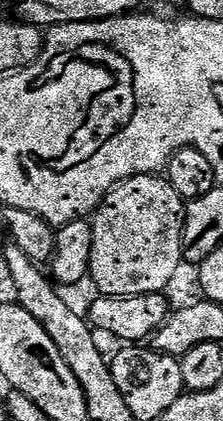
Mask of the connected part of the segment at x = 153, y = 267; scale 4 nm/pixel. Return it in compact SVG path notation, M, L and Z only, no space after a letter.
M163 175L130 177L104 197L93 214L93 251L89 281L104 297L163 293L179 273L183 260L185 202Z

